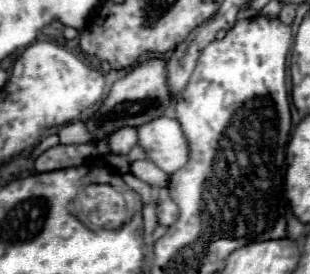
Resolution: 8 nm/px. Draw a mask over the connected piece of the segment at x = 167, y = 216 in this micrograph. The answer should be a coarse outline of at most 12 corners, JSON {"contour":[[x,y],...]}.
{"contour":[[159,188],[157,216],[159,224],[175,224],[177,204],[167,188]]}

